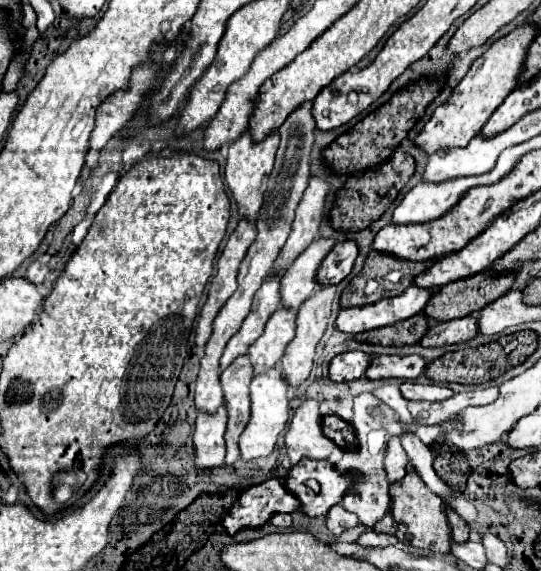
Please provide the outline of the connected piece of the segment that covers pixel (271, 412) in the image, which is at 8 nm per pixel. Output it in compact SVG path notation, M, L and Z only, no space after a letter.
M271 367L265 373L259 373L257 377L253 377L251 381L251 419L245 427L245 431L241 433L239 439L239 447L241 447L241 459L249 461L249 459L257 459L257 457L265 457L273 451L279 433L283 431L287 419L289 419L289 397L287 397L287 381L281 375L279 367Z

